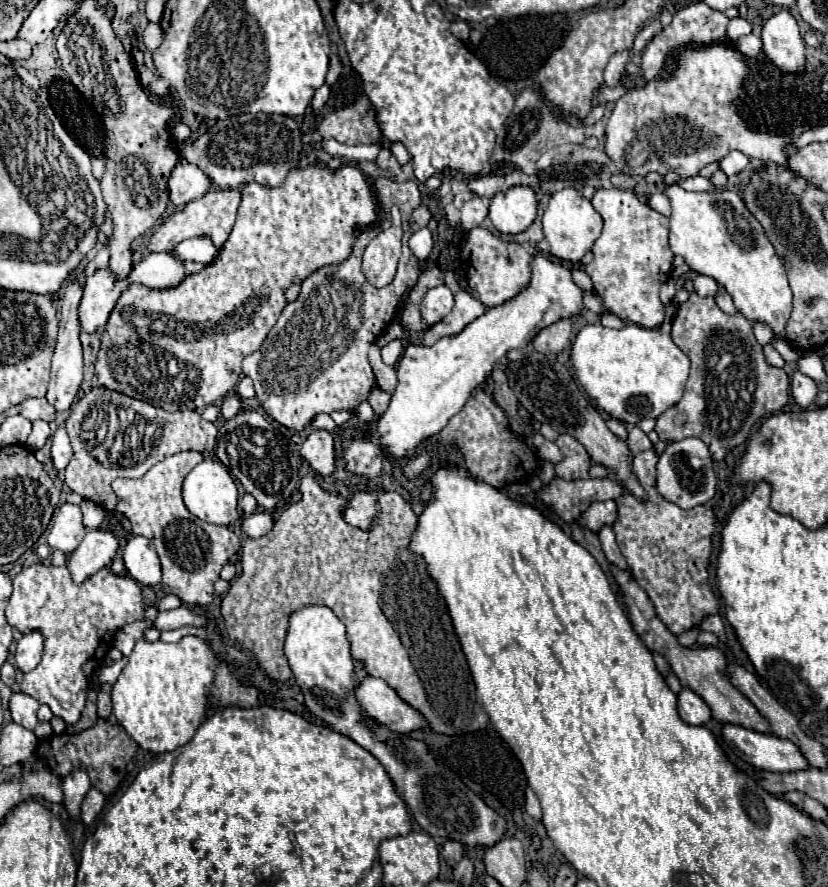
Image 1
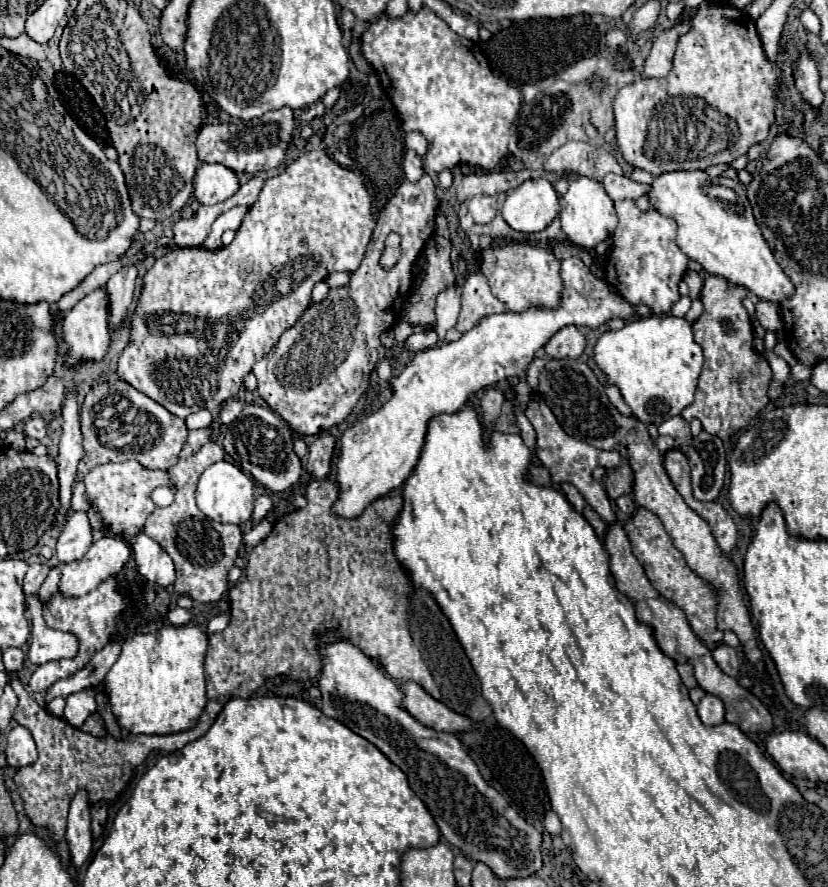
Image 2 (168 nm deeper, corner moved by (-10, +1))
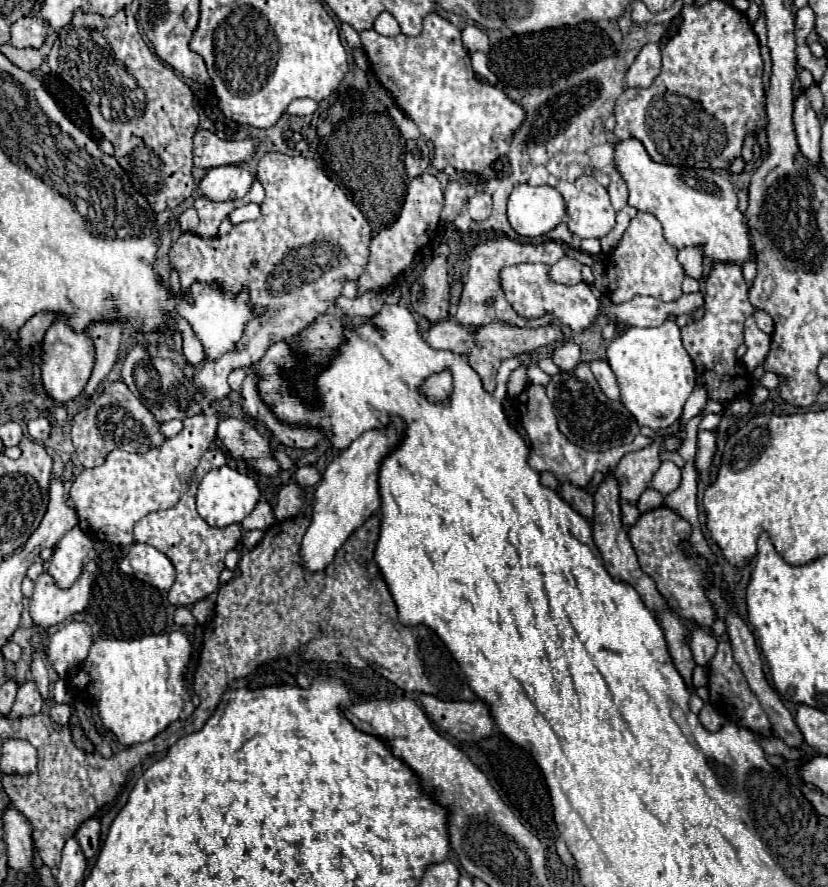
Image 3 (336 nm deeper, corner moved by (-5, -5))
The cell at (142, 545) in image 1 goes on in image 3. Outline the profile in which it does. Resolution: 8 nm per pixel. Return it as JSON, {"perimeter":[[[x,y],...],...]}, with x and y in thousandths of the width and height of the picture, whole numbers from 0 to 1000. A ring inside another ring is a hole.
{"perimeter":[[[175,612],[156,614],[151,626],[146,626],[139,637],[149,646],[161,648],[190,664],[207,664],[211,655],[211,639],[207,630]]]}

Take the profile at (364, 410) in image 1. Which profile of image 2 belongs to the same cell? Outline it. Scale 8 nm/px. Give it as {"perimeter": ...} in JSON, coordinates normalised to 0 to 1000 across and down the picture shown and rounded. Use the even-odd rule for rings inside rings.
{"perimeter":[[[489,362],[481,363],[476,370],[476,386],[488,386],[499,375],[499,369]]]}

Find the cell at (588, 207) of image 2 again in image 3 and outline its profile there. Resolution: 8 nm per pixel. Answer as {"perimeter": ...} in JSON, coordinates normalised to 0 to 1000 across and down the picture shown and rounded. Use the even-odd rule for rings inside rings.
{"perimeter":[[[699,200],[697,220],[685,227],[685,254],[697,267],[731,267],[743,256],[736,218],[716,200]]]}

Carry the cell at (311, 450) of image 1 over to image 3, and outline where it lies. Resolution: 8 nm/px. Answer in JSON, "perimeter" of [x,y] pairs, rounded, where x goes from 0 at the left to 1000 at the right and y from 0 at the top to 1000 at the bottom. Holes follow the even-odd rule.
{"perimeter":[[[364,526],[356,531],[356,540],[364,549],[373,549],[373,547],[383,547],[388,538],[385,538],[380,526]]]}

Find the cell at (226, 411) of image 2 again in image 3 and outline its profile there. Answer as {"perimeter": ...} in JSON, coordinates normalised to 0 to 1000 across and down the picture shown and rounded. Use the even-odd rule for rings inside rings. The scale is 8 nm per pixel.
{"perimeter":[[[243,466],[221,472],[221,484],[194,504],[182,504],[175,511],[153,511],[146,506],[132,508],[127,522],[112,529],[100,529],[86,547],[95,594],[115,610],[153,617],[161,608],[161,592],[182,576],[204,574],[214,569],[219,558],[228,551],[231,538],[240,517],[262,493],[262,477],[267,466]]]}

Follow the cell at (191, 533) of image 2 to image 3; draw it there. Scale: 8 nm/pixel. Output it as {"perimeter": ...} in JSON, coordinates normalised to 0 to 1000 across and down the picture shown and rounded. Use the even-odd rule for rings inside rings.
{"perimeter":[[[252,506],[245,513],[245,517],[236,531],[233,545],[231,545],[228,554],[219,560],[219,565],[202,576],[180,578],[163,590],[163,610],[185,614],[187,619],[197,621],[207,630],[207,635],[211,637],[214,653],[204,666],[207,682],[231,684],[240,675],[248,675],[250,671],[260,669],[264,664],[264,646],[272,641],[269,630],[272,630],[274,621],[279,621],[286,614],[286,610],[291,608],[289,592],[255,594],[248,585],[243,585],[243,581],[238,578],[238,572],[236,572],[236,558],[238,558],[240,542],[248,538],[248,533],[252,533],[255,529],[269,526],[272,522],[274,522],[274,517],[272,517],[269,508]]]}

